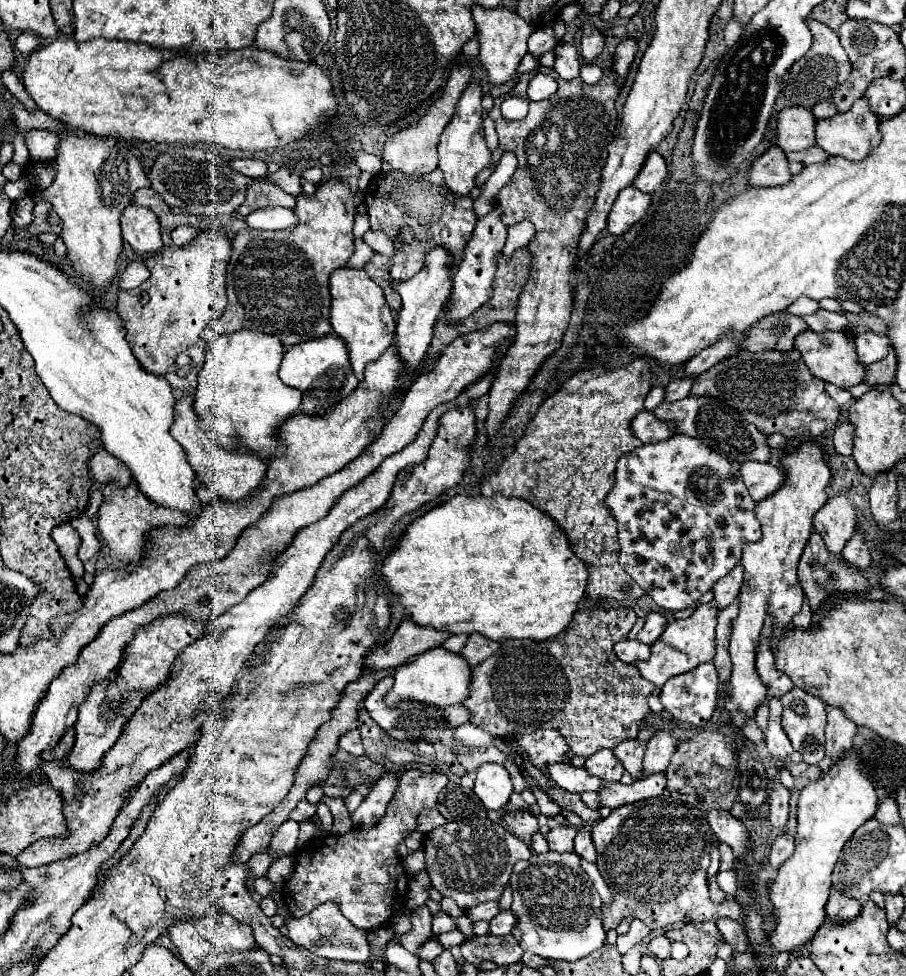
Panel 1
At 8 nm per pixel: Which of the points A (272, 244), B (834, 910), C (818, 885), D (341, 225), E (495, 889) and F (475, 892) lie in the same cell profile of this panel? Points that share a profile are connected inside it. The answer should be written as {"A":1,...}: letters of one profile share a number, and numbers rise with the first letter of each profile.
{"A":1,"B":2,"C":3,"D":1,"E":4,"F":4}

